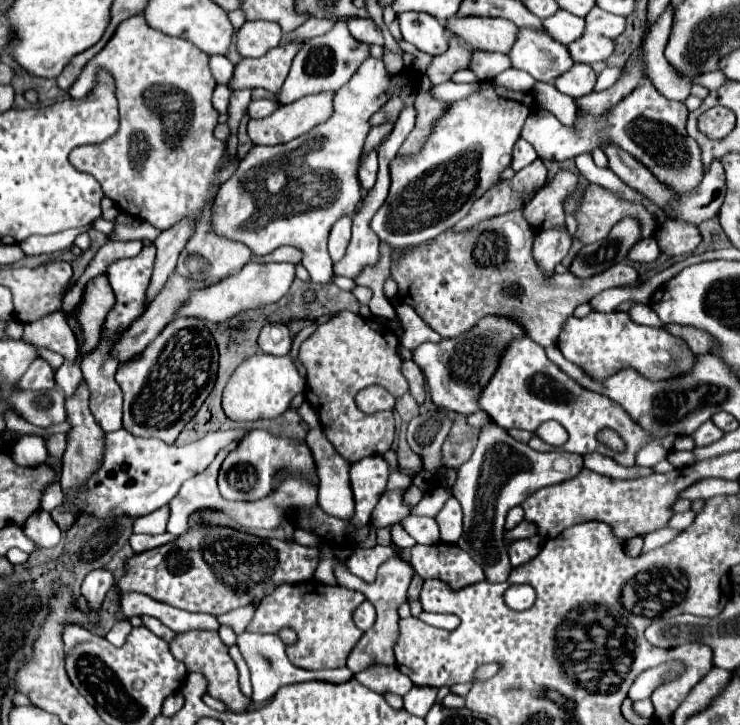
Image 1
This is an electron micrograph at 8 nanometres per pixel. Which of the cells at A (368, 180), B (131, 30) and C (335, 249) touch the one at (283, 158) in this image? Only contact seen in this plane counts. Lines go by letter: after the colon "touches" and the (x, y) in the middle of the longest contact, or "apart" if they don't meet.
A: touches (356, 173)
B: touches (211, 218)
C: touches (329, 235)

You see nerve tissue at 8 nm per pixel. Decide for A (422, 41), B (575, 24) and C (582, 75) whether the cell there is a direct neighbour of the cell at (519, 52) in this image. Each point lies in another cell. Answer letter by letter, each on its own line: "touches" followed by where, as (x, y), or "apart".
A: apart
B: touches (554, 38)
C: touches (564, 72)

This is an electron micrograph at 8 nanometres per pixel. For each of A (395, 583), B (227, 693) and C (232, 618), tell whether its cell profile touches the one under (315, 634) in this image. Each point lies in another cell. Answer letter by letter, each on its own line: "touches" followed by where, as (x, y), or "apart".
A: touches (353, 589)
B: apart
C: touches (251, 619)

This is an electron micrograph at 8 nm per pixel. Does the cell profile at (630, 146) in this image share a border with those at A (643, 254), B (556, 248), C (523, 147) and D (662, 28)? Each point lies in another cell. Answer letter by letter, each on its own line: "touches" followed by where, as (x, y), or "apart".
A: apart
B: apart
C: touches (531, 146)
D: touches (660, 92)

